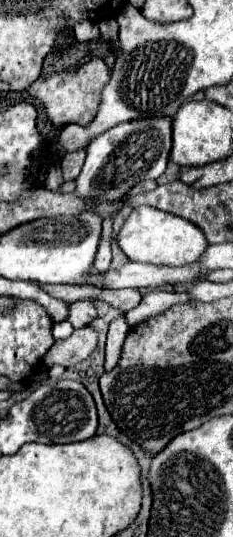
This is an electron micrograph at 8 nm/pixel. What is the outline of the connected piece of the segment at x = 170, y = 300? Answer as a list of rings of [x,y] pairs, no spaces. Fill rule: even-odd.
[[[150,291],[142,297],[140,305],[126,311],[124,313],[124,319],[128,323],[128,327],[136,327],[164,311],[168,311],[172,305],[178,305],[178,303],[192,303],[196,301],[192,295],[188,293],[168,293],[168,291]]]

